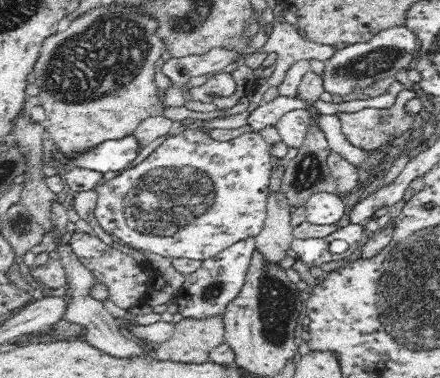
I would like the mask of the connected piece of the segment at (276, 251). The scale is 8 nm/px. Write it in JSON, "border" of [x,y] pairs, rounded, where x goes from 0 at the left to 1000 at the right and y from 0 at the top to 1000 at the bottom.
{"border":[[[614,511],[602,595],[580,627],[582,661],[607,696],[634,696],[648,685],[652,659],[668,635],[659,548],[645,511]]]}

